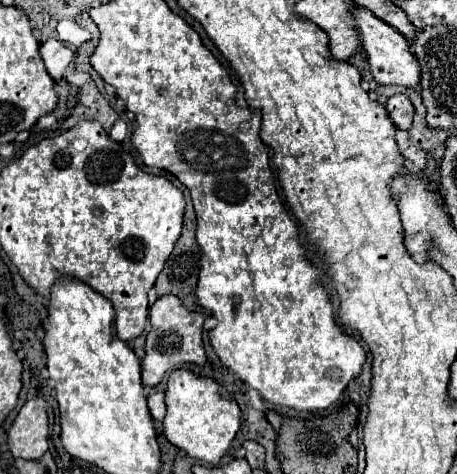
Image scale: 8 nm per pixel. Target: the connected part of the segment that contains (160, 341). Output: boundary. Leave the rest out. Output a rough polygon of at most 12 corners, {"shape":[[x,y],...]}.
{"shape":[[177,296],[149,308],[143,384],[205,364],[203,316]]}

